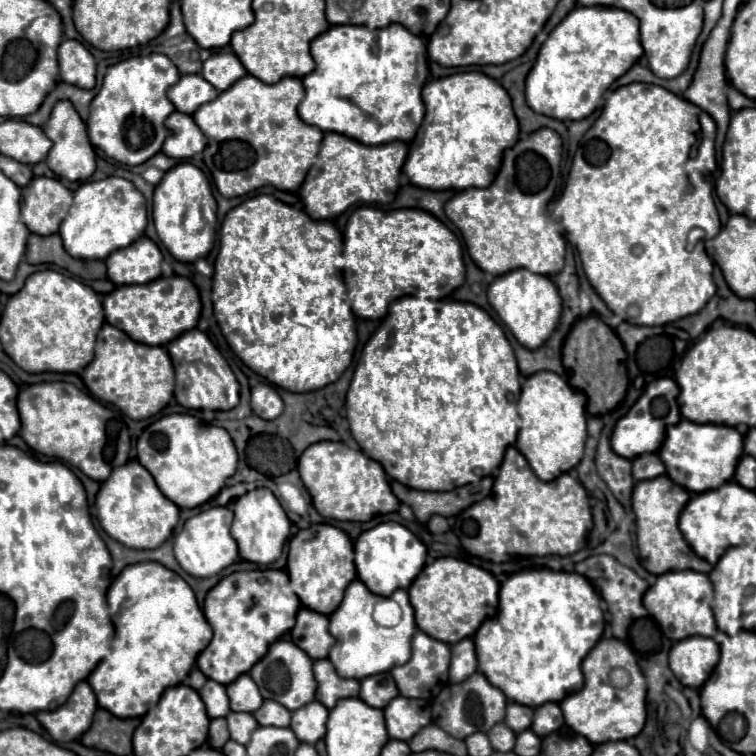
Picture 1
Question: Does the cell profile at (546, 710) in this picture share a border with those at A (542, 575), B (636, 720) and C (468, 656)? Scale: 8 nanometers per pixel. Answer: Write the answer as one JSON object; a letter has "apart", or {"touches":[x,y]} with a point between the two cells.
{"A":{"touches":[547,702]},"B":{"touches":[562,714]},"C":"apart"}

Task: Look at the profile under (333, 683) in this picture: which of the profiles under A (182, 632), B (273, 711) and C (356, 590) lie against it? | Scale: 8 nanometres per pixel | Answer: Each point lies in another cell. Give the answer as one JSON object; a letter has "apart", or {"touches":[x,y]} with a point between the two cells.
{"A":"apart","B":"apart","C":{"touches":[337,671]}}

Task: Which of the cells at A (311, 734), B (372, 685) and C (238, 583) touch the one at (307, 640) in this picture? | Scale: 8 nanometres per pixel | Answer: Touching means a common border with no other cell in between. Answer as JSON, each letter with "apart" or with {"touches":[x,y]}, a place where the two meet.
{"A":"apart","B":"apart","C":{"touches":[295,621]}}

